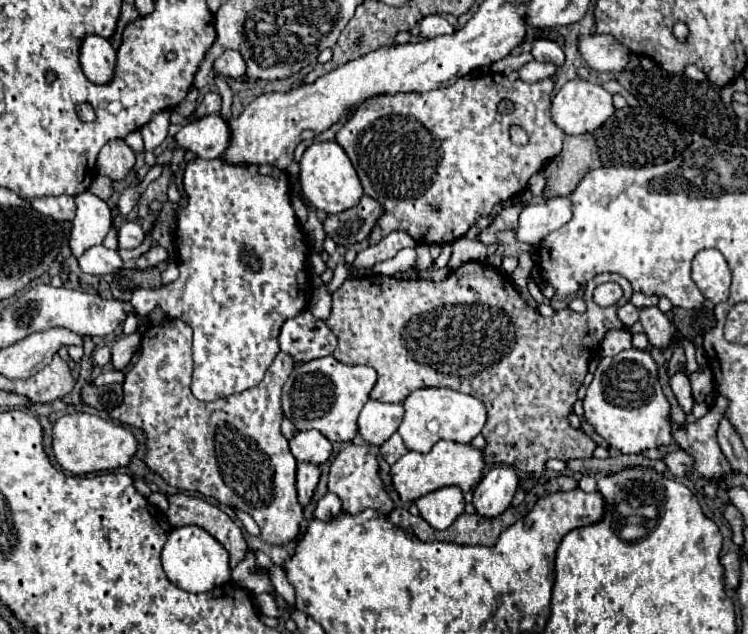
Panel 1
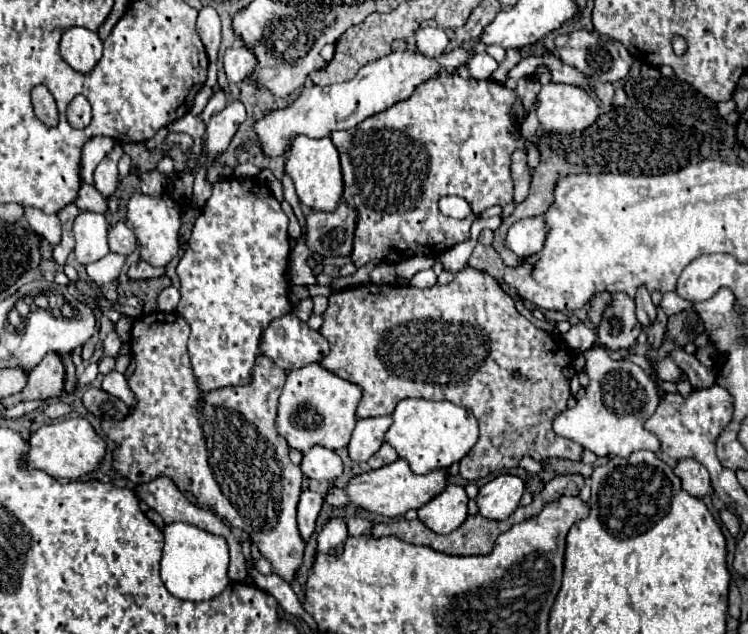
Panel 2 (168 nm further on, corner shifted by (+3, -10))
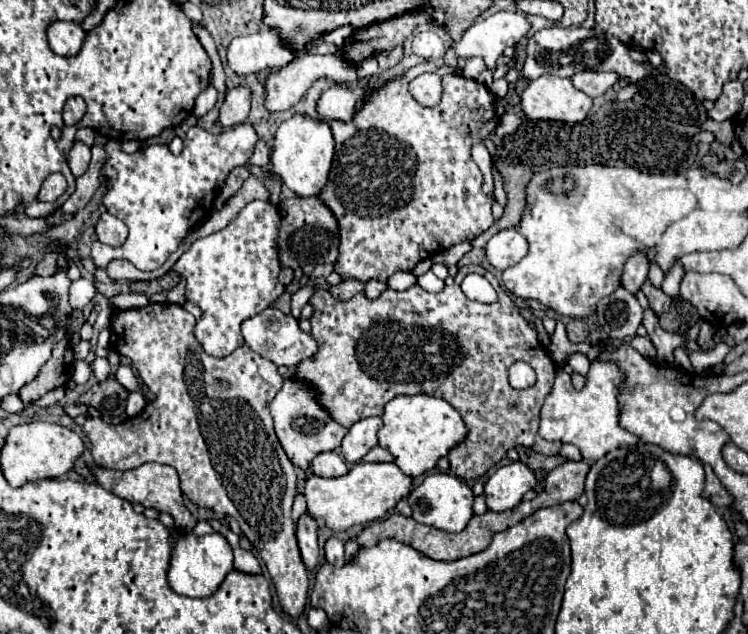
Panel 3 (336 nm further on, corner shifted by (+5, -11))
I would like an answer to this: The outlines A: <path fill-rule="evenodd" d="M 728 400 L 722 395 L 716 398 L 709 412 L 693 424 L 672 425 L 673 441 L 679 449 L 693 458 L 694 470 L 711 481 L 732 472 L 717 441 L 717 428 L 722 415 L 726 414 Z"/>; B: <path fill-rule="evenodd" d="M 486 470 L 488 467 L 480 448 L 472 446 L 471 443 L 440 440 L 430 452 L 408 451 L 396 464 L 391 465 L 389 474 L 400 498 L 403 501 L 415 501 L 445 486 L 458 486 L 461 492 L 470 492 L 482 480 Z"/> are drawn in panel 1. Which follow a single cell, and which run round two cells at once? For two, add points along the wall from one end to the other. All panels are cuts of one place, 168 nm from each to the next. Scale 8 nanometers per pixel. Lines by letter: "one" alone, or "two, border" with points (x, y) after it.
A: one
B: one

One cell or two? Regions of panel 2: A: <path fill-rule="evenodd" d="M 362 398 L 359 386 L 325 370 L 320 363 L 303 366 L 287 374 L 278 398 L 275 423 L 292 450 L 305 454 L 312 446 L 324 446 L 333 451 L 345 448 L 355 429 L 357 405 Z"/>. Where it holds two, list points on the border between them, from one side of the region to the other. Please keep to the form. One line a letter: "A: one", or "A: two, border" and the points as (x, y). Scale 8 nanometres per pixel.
A: one

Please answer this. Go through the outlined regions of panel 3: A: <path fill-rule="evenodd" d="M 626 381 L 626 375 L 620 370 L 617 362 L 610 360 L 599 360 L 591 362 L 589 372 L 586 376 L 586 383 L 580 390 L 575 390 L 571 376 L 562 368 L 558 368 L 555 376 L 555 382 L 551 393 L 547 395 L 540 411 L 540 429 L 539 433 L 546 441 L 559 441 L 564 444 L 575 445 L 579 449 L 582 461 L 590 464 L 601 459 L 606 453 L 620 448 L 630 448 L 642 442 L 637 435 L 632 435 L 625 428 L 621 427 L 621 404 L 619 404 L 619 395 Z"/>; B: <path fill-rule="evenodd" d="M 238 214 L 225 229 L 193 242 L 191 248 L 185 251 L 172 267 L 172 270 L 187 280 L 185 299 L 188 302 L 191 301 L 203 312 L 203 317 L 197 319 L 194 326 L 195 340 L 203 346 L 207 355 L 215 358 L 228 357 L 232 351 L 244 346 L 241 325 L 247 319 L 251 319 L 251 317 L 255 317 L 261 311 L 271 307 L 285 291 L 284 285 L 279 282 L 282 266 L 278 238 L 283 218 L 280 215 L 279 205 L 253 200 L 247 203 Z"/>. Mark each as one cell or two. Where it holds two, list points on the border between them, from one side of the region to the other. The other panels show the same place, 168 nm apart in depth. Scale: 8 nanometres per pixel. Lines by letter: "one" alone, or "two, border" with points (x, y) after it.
A: one
B: one

